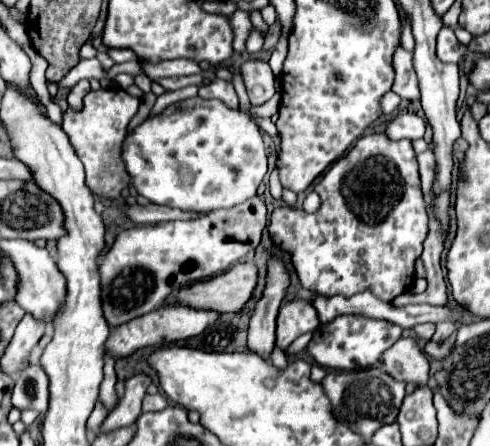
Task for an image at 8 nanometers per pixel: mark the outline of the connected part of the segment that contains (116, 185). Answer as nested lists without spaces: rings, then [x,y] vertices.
[[[108,88],[90,92],[84,98],[84,110],[72,110],[68,108],[64,112],[62,130],[68,134],[76,156],[84,164],[86,170],[86,186],[92,190],[94,196],[104,196],[108,200],[116,200],[120,192],[128,186],[130,176],[122,162],[122,142],[126,138],[126,126],[138,112],[140,100],[130,96],[124,90]]]

